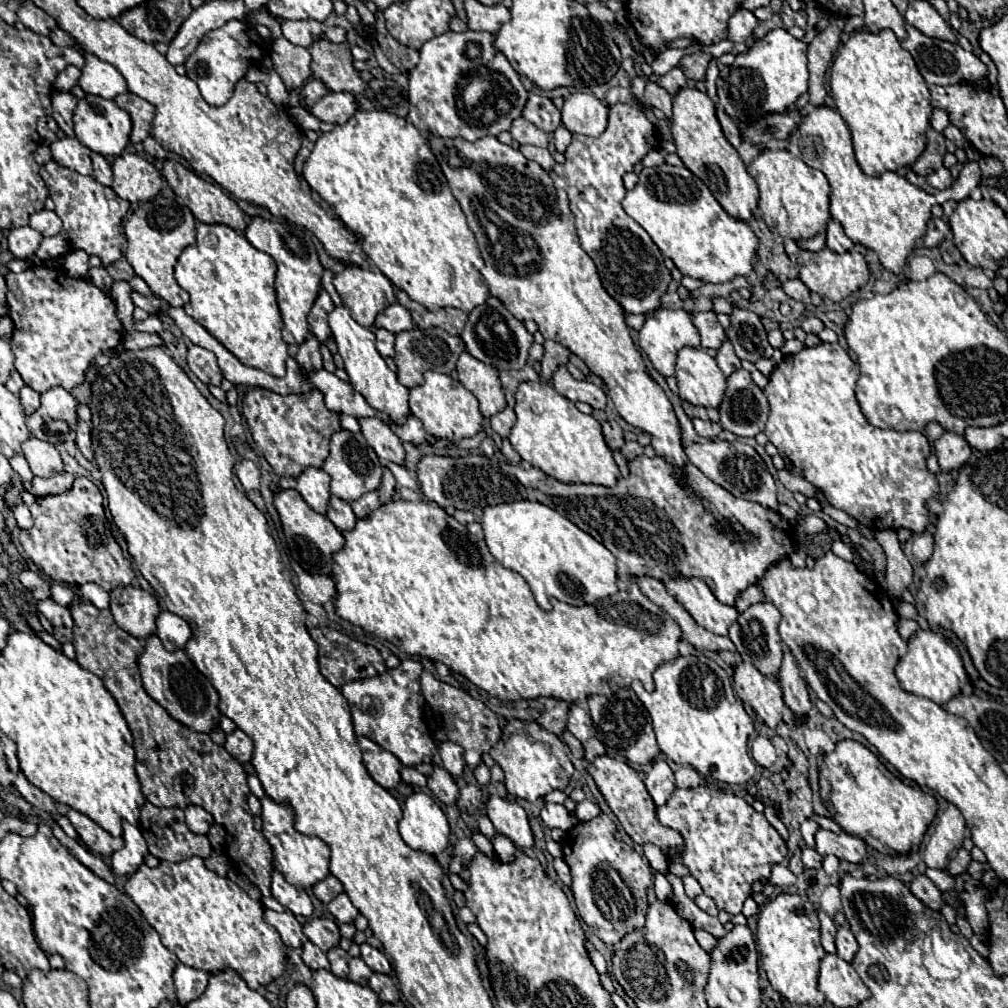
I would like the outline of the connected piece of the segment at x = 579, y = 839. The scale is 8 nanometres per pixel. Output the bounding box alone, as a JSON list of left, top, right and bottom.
[561,814,653,944]

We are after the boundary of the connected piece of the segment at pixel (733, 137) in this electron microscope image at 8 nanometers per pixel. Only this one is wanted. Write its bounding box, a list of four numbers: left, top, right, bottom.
[717,110,743,148]

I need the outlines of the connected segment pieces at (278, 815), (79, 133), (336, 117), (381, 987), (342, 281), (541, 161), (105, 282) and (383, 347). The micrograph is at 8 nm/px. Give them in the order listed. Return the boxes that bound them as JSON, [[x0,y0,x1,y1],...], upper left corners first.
[[261,796,329,888],[73,96,131,156],[309,92,355,124],[369,974,399,1004],[333,266,397,328],[519,146,555,170],[87,266,113,292],[375,328,395,358]]

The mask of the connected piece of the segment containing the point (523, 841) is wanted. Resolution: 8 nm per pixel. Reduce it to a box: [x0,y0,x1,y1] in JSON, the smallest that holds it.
[485,794,533,848]

